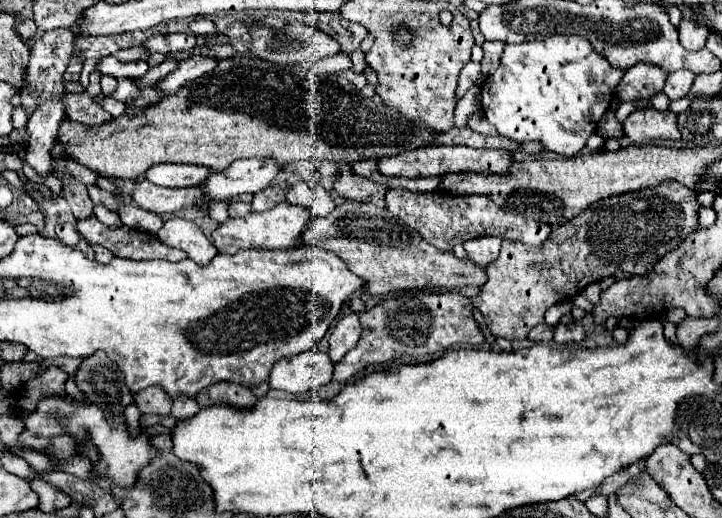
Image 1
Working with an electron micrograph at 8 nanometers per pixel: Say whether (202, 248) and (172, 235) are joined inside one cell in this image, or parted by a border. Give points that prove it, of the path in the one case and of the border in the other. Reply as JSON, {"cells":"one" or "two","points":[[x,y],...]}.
{"cells":"one","points":[[194,238]]}

